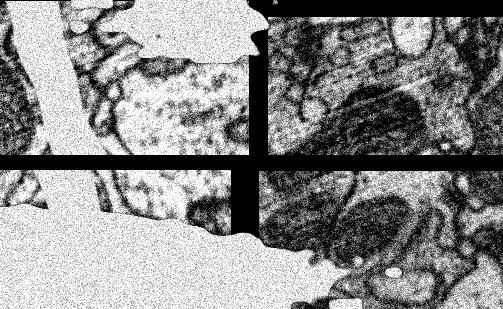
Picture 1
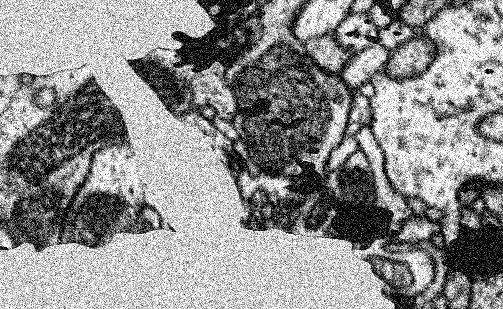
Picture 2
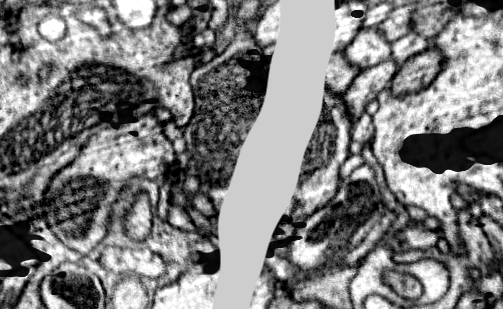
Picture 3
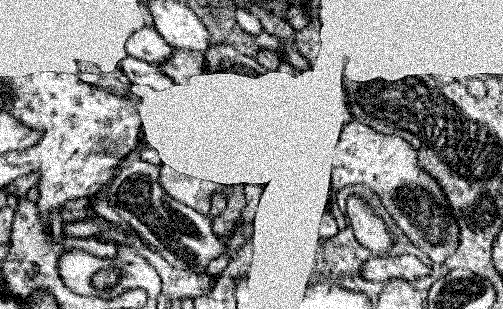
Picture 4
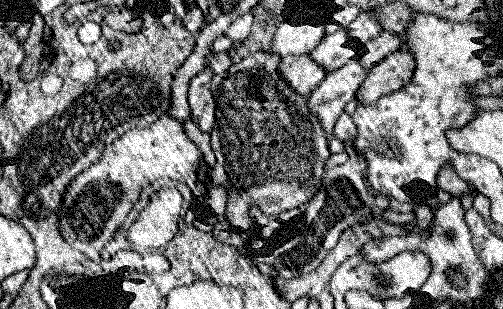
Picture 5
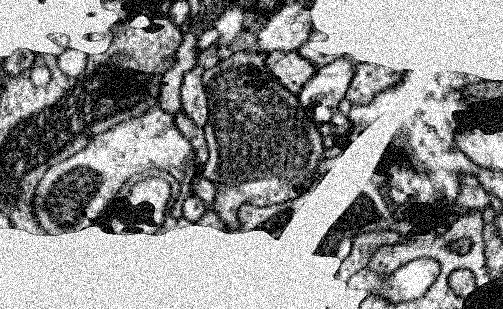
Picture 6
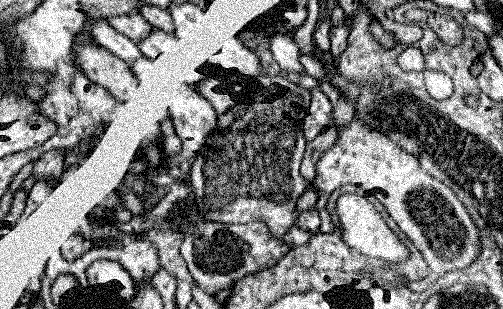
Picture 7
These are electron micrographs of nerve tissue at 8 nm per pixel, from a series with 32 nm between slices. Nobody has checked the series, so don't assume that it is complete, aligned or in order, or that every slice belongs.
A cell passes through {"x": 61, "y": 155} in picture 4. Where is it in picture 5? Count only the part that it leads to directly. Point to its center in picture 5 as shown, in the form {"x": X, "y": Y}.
{"x": 403, "y": 137}

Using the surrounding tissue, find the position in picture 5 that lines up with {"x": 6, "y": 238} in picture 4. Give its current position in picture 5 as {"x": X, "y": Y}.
{"x": 476, "y": 241}

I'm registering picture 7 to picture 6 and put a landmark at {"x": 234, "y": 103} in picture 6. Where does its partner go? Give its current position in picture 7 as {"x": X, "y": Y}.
{"x": 276, "y": 120}

